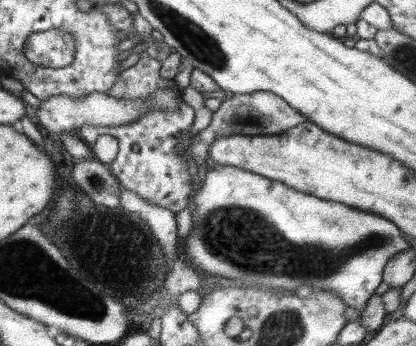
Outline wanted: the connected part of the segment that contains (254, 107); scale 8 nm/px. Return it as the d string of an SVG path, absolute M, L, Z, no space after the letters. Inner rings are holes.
M256 91L250 94L227 94L223 95L220 108L214 111L210 124L197 134L192 136L191 157L199 167L206 167L210 164L208 151L211 144L220 135L271 135L281 134L286 129L309 122L304 115L293 109L283 98L268 91Z

